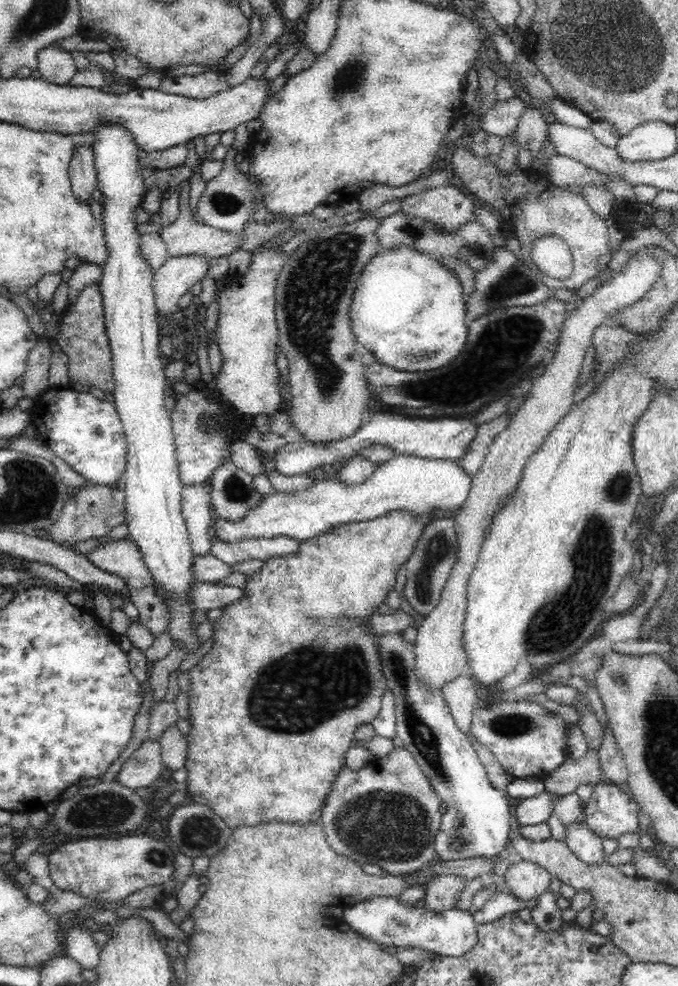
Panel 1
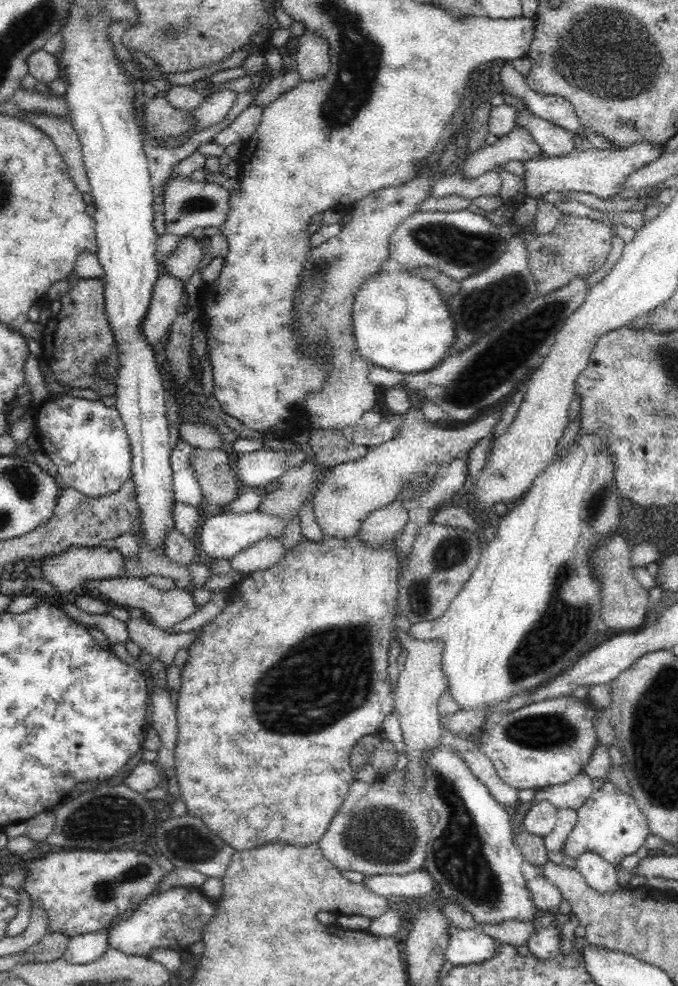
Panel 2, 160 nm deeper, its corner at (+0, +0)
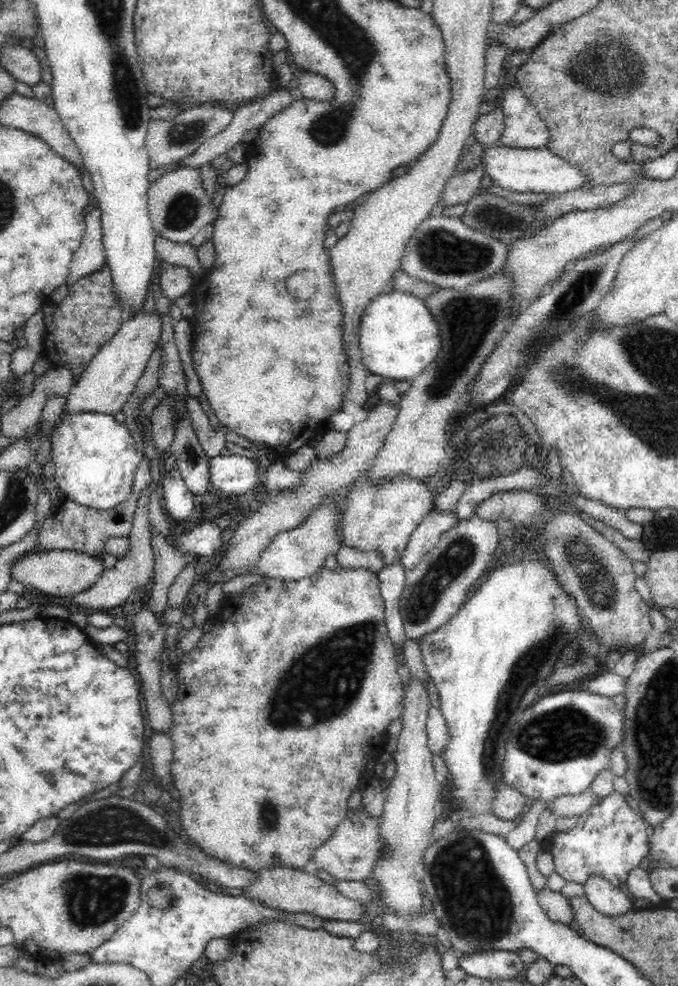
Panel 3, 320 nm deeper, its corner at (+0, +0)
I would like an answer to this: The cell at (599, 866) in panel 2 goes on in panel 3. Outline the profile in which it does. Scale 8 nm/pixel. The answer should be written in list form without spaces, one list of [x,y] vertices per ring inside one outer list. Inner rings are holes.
[[[590,877],[585,884],[585,893],[594,910],[606,917],[618,918],[632,909],[632,901],[602,877]]]

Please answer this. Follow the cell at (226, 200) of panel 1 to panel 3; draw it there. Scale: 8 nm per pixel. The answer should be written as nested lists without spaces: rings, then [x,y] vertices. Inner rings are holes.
[[[179,168],[164,173],[149,185],[148,218],[158,235],[180,244],[190,243],[204,224],[214,221],[216,206],[206,193],[200,174],[198,169]]]

